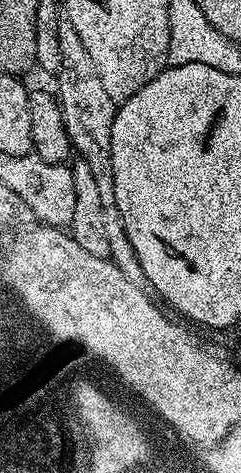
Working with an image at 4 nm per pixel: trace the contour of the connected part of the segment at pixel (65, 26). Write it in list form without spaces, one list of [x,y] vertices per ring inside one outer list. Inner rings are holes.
[[[62,18],[59,22],[59,54],[61,65],[55,74],[57,88],[55,95],[61,104],[63,122],[67,126],[69,140],[73,151],[87,166],[91,166],[91,174],[95,174],[95,182],[99,186],[99,198],[103,202],[103,222],[107,229],[107,242],[111,242],[109,259],[131,282],[141,284],[145,279],[143,270],[137,261],[135,250],[125,233],[121,215],[117,213],[115,190],[113,189],[113,171],[111,170],[111,122],[115,111],[115,101],[107,95],[107,89],[99,78],[99,70],[95,70],[95,62],[91,62],[91,54],[83,47],[81,36],[75,34],[71,22]]]

